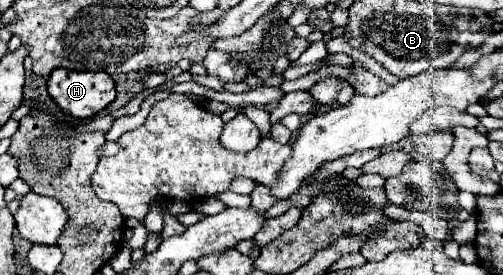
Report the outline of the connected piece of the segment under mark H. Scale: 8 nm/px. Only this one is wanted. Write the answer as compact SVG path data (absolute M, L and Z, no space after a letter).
M55 69L49 79L47 79L47 91L51 99L57 103L57 107L75 117L75 119L87 119L103 111L109 103L115 99L115 81L105 75L103 71L99 73L89 73L89 71L69 71L69 69Z

